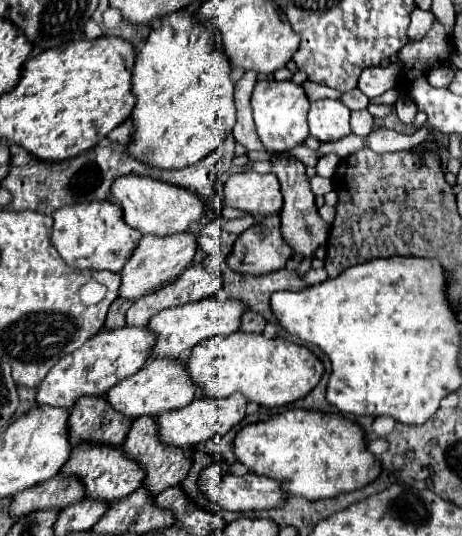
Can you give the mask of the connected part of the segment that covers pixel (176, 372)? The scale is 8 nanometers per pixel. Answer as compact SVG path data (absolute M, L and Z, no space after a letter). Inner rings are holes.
M161 359L161 361L149 361L135 375L131 375L125 381L117 383L113 389L109 389L105 399L125 419L135 421L143 415L159 417L161 413L183 409L185 405L189 405L189 401L195 399L195 391L197 391L197 387L189 381L183 361L165 361L165 359Z

